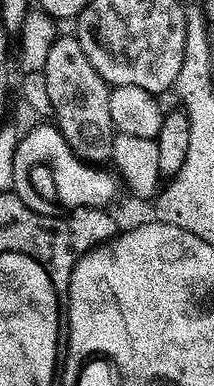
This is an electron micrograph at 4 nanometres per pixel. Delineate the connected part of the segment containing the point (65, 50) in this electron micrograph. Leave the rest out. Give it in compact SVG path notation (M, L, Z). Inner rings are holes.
M61 34L57 38L45 59L42 74L46 83L46 93L50 93L50 105L55 126L59 127L62 137L66 137L70 149L74 149L76 156L86 163L107 164L111 160L112 146L116 144L118 134L114 121L110 117L110 97L113 88L109 87L105 79L98 77L98 71L94 69L94 65L90 65L86 53L82 53L82 45L75 34Z

